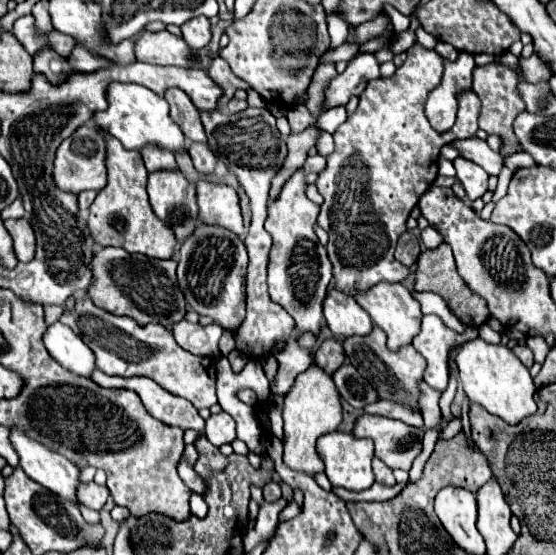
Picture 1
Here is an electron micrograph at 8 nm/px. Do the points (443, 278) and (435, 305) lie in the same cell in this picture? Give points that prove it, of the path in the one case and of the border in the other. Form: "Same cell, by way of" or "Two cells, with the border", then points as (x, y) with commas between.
Two cells, with the border (414, 290), (440, 295), (447, 303), (450, 311), (467, 328)

